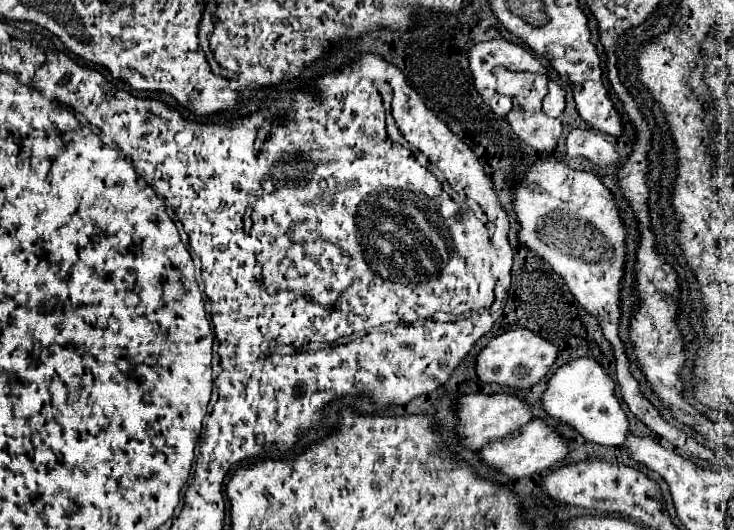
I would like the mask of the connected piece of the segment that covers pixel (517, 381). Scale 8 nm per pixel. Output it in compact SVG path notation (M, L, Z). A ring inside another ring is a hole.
M510 330L492 338L476 356L476 374L482 384L508 386L512 390L528 390L540 382L554 364L558 348L530 330Z

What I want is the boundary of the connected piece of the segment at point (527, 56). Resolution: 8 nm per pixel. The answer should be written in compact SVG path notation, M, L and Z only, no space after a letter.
M490 40L490 42L480 42L480 44L474 44L470 50L468 50L468 62L470 62L470 72L472 72L472 78L474 78L474 86L478 90L478 94L484 98L484 102L490 106L492 114L498 116L498 118L506 118L510 108L513 107L512 100L508 96L502 96L496 91L496 79L493 72L496 66L504 66L508 70L534 70L534 72L546 72L546 68L542 66L542 62L530 52L526 50L524 46L520 44L512 44L512 42L506 42L506 40Z

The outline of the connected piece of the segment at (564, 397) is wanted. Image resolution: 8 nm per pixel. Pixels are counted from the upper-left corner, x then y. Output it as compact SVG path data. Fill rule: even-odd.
M578 358L560 366L542 394L542 410L560 424L576 430L584 440L600 446L620 446L628 434L628 420L614 396L614 380L594 358Z

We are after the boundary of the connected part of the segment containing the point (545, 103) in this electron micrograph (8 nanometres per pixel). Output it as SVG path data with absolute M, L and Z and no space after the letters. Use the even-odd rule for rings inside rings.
M548 82L548 94L542 100L542 112L546 116L560 116L564 110L564 90L556 82Z

